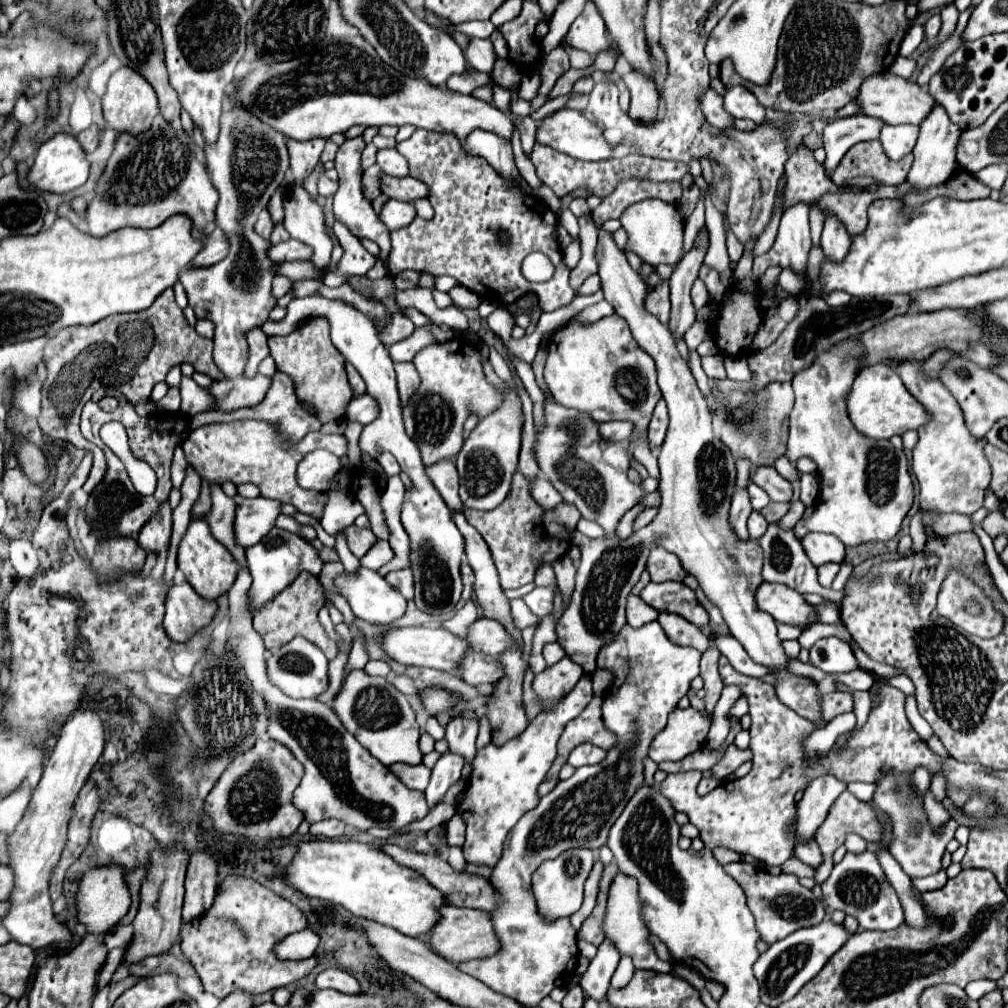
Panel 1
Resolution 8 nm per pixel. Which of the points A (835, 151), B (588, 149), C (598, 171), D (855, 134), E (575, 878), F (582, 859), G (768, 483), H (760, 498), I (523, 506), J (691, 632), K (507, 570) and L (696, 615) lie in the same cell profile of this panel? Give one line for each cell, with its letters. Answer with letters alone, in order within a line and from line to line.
A D
B
C
E F
G
H
I K
J
L

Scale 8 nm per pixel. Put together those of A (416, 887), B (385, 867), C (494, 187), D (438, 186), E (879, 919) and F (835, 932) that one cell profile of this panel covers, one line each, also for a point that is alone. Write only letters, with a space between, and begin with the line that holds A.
A B
C D
E
F

